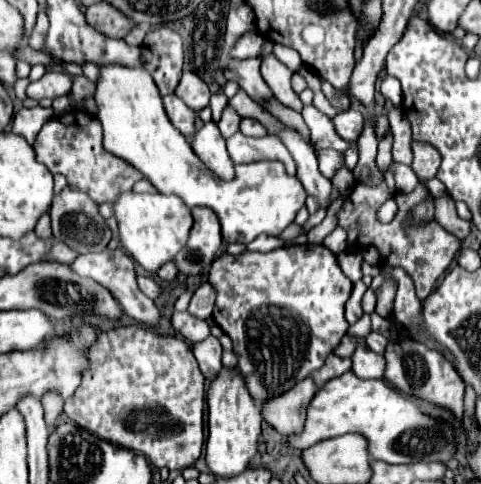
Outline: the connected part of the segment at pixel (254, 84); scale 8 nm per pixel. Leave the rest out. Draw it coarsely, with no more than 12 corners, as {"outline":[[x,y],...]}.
{"outline":[[233,59],[225,69],[253,101],[275,97],[259,73],[261,59]]}

